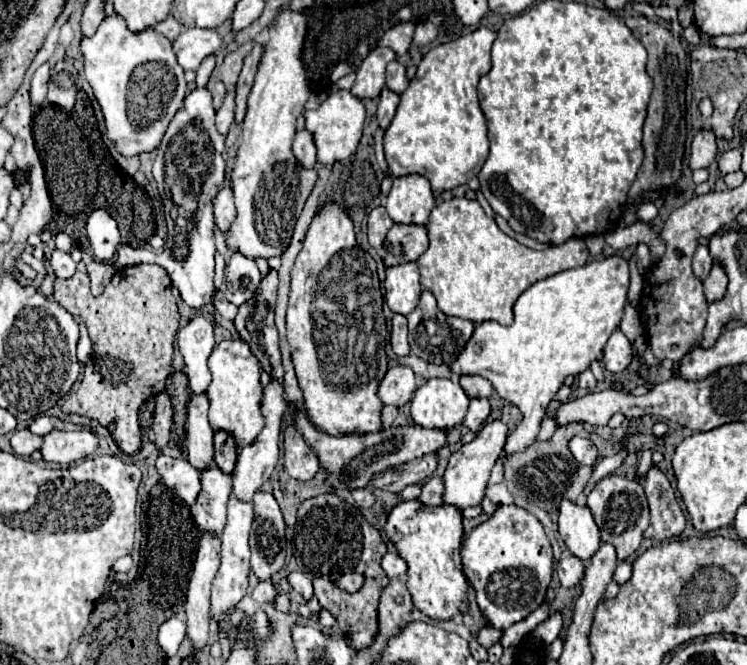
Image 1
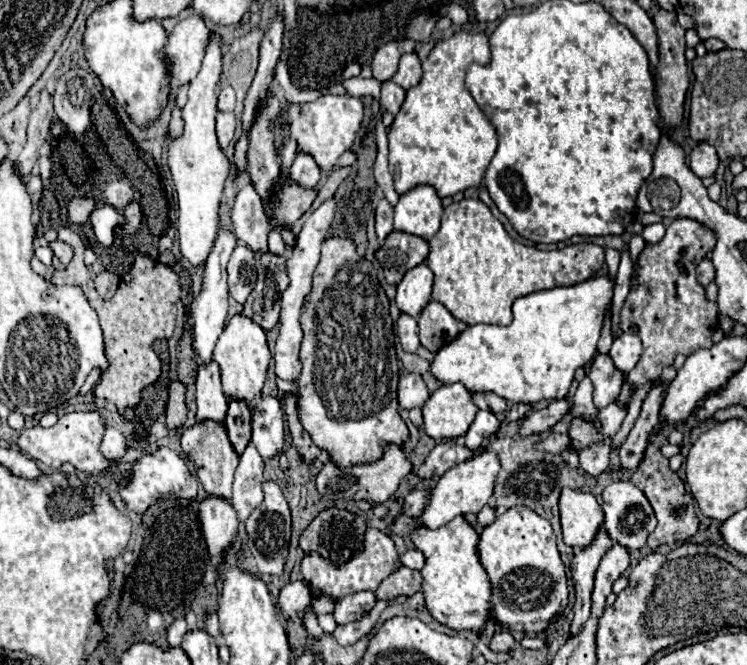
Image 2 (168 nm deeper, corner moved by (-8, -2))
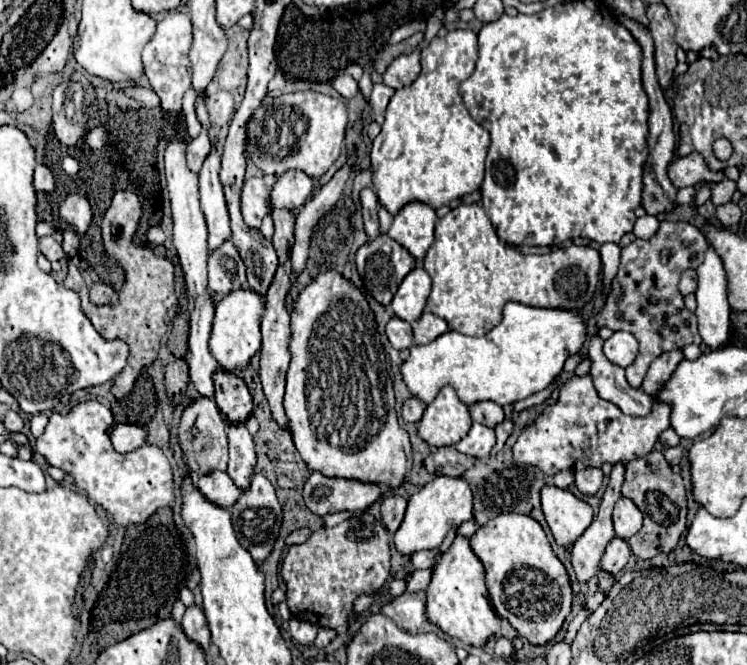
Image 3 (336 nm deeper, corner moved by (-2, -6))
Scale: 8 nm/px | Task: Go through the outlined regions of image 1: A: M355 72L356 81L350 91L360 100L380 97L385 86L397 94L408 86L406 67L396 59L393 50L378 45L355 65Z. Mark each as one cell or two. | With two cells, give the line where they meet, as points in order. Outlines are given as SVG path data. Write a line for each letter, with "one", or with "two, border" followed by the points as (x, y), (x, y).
A: two, border (396, 59), (392, 60), (385, 67), (386, 85)

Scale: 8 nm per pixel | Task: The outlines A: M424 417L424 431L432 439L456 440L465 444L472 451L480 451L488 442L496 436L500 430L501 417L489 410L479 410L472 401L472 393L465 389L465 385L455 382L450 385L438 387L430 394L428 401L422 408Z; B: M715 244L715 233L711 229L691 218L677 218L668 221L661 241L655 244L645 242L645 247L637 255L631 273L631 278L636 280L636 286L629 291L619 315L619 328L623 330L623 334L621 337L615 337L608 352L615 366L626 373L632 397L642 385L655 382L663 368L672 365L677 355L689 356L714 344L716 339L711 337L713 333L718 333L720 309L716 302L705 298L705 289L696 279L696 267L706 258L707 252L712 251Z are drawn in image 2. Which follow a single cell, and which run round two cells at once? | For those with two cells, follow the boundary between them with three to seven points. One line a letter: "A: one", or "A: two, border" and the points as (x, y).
A: two, border (479, 410), (470, 425), (460, 440)
B: two, border (623, 333), (636, 334), (643, 348), (639, 360), (626, 374)

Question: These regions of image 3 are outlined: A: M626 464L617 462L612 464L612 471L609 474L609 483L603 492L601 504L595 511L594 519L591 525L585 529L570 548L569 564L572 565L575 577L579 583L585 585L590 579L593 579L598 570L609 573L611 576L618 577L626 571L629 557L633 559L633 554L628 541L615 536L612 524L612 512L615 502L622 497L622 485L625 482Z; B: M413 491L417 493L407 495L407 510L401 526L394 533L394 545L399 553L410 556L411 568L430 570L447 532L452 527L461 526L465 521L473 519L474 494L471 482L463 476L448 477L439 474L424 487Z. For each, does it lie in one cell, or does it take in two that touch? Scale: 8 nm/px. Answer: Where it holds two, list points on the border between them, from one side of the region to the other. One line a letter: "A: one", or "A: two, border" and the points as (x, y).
A: two, border (616, 536), (606, 545), (600, 556), (598, 565), (600, 569)
B: two, border (437, 550), (416, 550), (410, 556)

